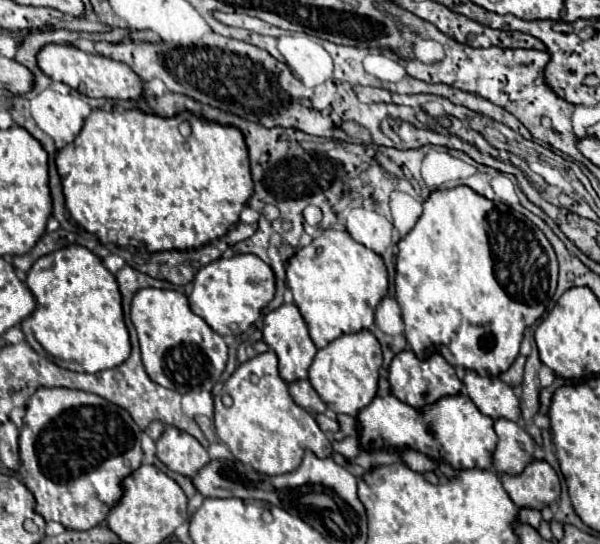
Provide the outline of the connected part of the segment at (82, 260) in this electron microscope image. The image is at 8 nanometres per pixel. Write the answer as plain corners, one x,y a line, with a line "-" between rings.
74,244
38,258
26,276
26,286
34,294
38,306
32,316
22,322
22,332
26,334
26,342
28,336
34,336
58,366
72,372
100,372
116,368
130,356
130,338
124,324
122,298
116,278
88,248

